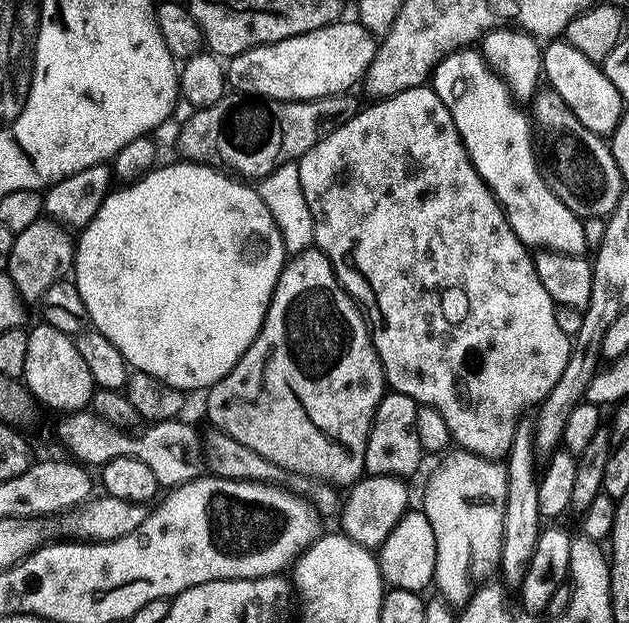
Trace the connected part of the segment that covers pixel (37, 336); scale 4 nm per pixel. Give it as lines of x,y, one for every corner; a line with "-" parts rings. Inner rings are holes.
46,325
30,328
22,382
42,406
44,403
55,411
63,411
62,413
82,412
90,404
97,390
89,373
89,365
85,365
81,353
77,353
74,338

